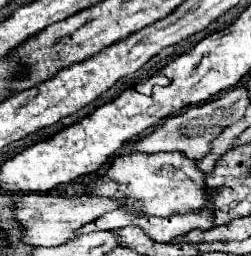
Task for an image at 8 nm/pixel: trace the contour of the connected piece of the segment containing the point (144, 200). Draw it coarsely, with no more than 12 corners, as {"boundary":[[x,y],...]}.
{"boundary":[[180,153],[116,155],[84,193],[142,215],[210,203]]}

